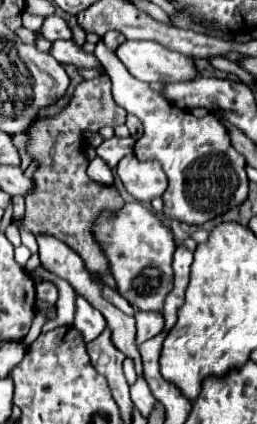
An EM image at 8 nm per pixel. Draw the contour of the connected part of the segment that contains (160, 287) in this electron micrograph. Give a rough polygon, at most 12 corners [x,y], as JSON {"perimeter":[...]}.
{"perimeter":[[142,202],[92,230],[118,294],[160,312],[174,282],[172,230]]}

